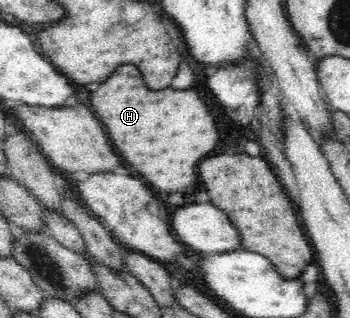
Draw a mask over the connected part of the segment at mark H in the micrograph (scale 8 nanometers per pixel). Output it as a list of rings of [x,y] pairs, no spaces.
[[[122,64],[112,72],[112,76],[90,96],[90,104],[94,106],[94,112],[98,110],[100,122],[114,144],[118,156],[134,170],[142,180],[148,182],[150,188],[156,188],[160,192],[182,192],[190,194],[198,188],[198,176],[196,168],[200,162],[208,156],[208,152],[218,142],[218,130],[216,130],[216,118],[210,110],[210,106],[200,98],[196,90],[160,90],[152,92],[146,88],[144,78],[132,64]]]

